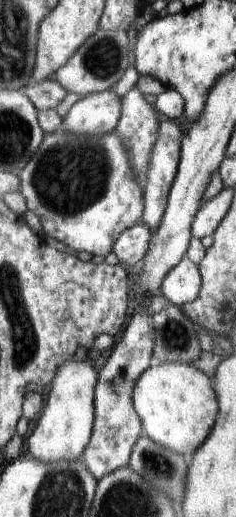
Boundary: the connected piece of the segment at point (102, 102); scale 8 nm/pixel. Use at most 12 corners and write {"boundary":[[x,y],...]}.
{"boundary":[[120,95],[84,96],[60,128],[106,135],[120,121]]}

